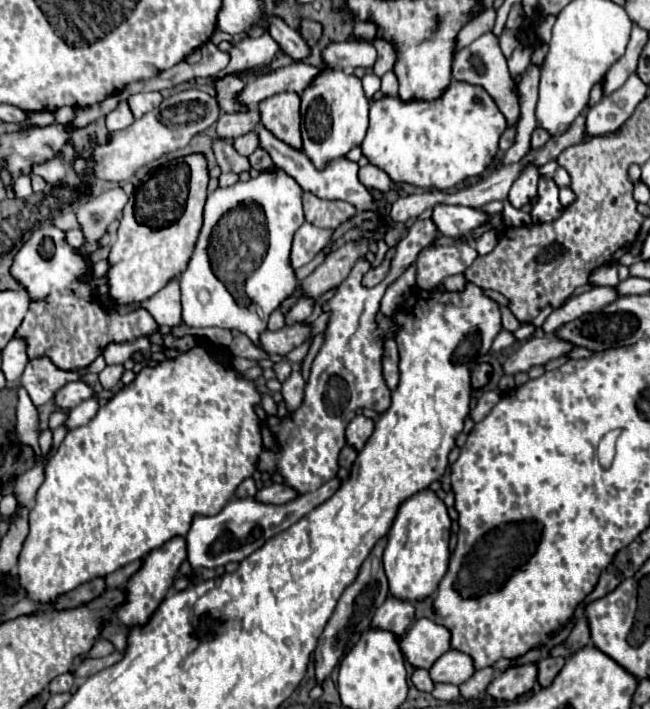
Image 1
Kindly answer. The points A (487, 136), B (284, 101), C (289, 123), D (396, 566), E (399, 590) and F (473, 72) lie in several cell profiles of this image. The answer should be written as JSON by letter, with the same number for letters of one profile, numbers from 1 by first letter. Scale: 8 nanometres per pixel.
{"A":1,"B":2,"C":2,"D":3,"E":3,"F":4}

